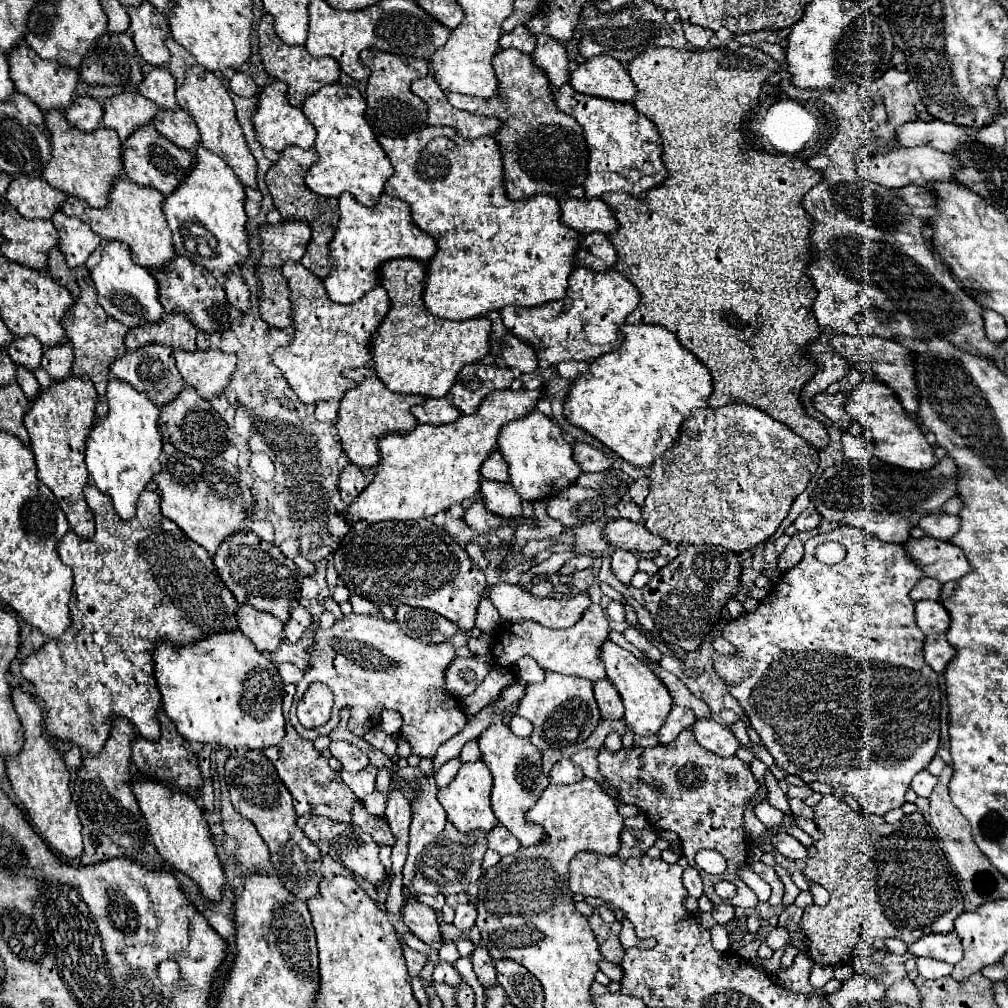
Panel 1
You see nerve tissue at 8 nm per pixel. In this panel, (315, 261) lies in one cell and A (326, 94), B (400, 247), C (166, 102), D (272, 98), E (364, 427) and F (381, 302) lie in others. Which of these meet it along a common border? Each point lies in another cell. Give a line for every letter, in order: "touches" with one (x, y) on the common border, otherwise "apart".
A: touches (307, 186)
B: touches (331, 240)
C: apart
D: touches (298, 146)
E: apart
F: touches (309, 271)

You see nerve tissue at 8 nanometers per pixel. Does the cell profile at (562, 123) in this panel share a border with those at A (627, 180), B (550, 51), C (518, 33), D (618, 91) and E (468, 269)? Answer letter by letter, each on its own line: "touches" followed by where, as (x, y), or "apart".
A: touches (581, 131)
B: touches (542, 70)
C: touches (516, 49)
D: apart
E: touches (503, 178)

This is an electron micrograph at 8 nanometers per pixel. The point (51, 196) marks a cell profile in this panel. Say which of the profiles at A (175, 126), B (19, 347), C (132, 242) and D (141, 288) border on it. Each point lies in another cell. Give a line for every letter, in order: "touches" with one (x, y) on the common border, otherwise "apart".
A: apart
B: apart
C: touches (62, 203)
D: apart

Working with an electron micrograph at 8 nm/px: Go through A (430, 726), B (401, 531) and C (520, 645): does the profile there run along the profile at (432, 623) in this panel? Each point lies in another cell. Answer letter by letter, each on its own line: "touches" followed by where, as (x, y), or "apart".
A: touches (415, 638)
B: touches (431, 611)
C: apart

